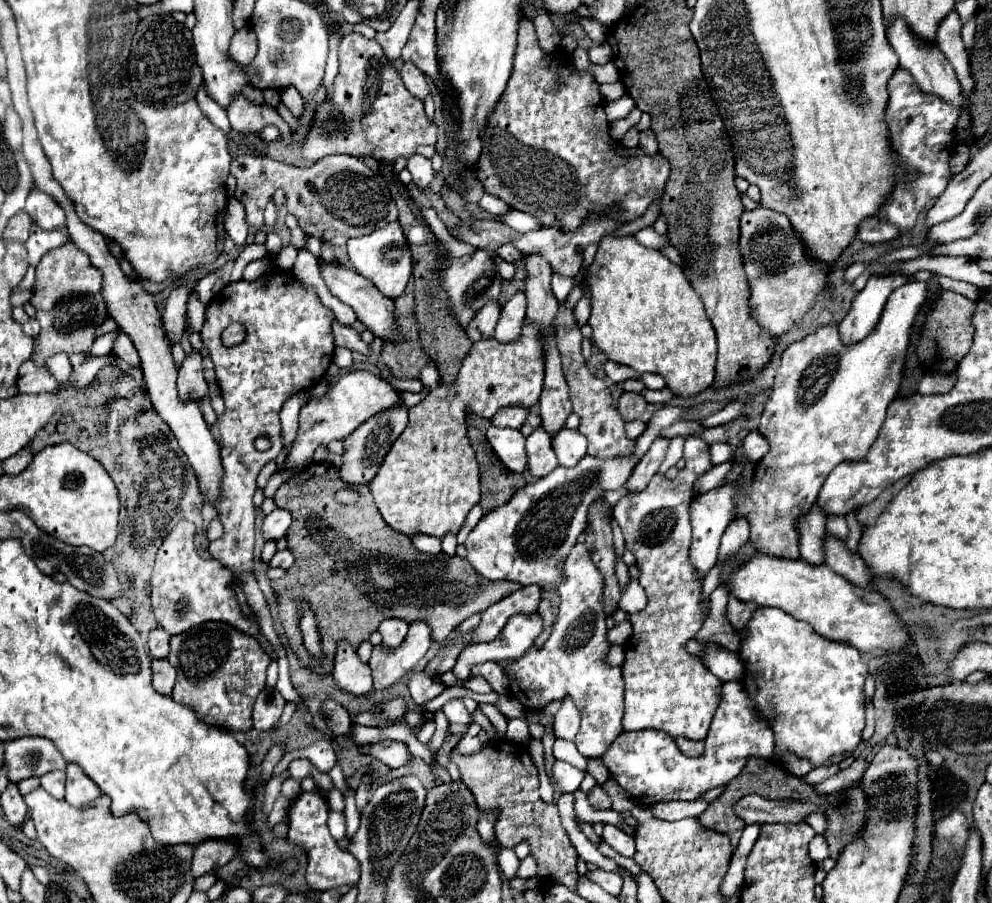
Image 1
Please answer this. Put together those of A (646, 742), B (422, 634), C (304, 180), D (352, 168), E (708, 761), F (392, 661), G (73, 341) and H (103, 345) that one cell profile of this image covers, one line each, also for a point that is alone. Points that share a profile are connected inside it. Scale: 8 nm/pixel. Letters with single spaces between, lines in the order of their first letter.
A E
B F
C D
G
H

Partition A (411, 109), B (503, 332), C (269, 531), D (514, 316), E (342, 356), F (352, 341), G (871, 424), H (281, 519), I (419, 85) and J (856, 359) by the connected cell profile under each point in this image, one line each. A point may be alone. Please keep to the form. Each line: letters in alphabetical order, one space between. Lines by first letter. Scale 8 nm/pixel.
A
B D
C H
E
F
G J
I

